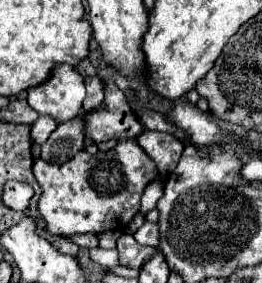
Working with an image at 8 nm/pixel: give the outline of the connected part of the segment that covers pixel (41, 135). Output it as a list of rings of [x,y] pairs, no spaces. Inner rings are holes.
[[[39,116],[33,126],[31,126],[31,138],[35,144],[43,144],[47,142],[47,138],[51,136],[51,132],[55,130],[55,126],[59,126],[59,122],[55,122],[55,118],[47,118],[47,116]]]

